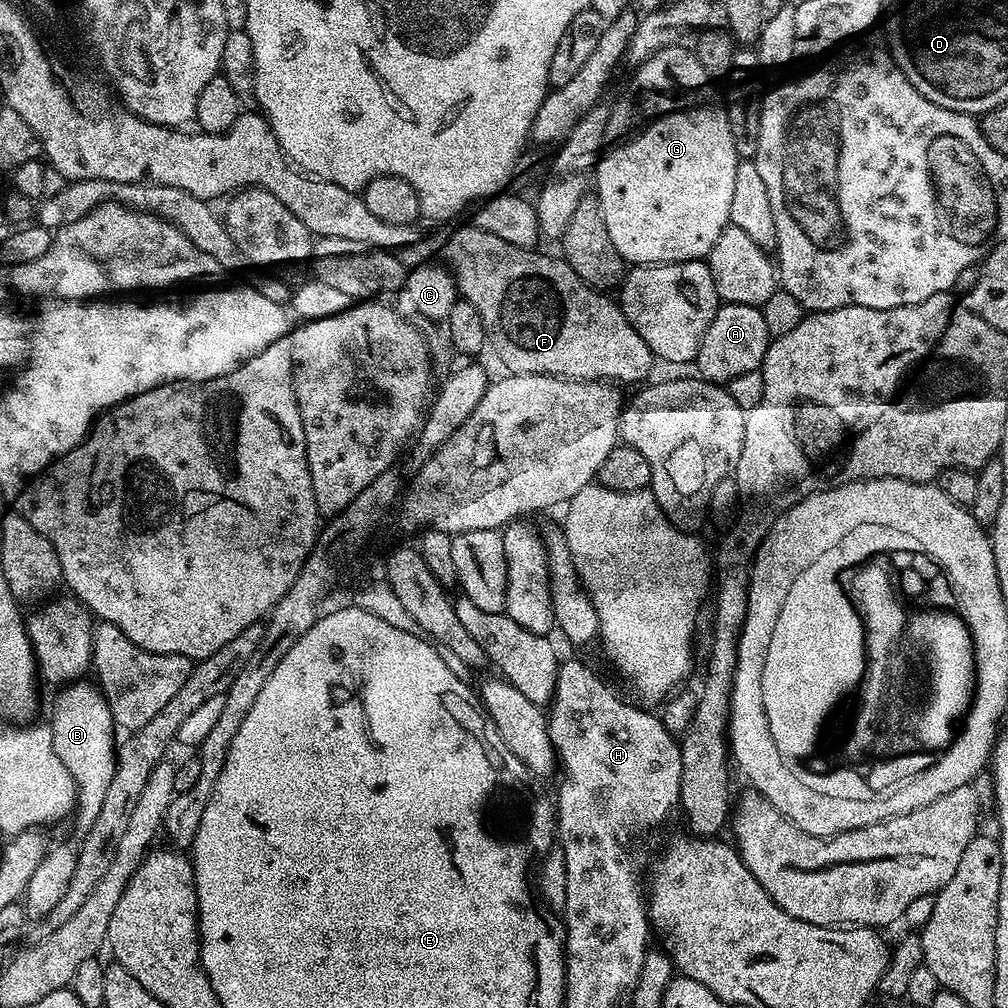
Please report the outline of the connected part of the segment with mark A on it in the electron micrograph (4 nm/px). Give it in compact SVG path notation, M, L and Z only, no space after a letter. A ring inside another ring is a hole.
M721 303L700 339L694 368L700 371L697 373L703 379L727 386L731 380L738 378L738 374L750 374L763 365L769 343L766 318L762 318L759 307Z

